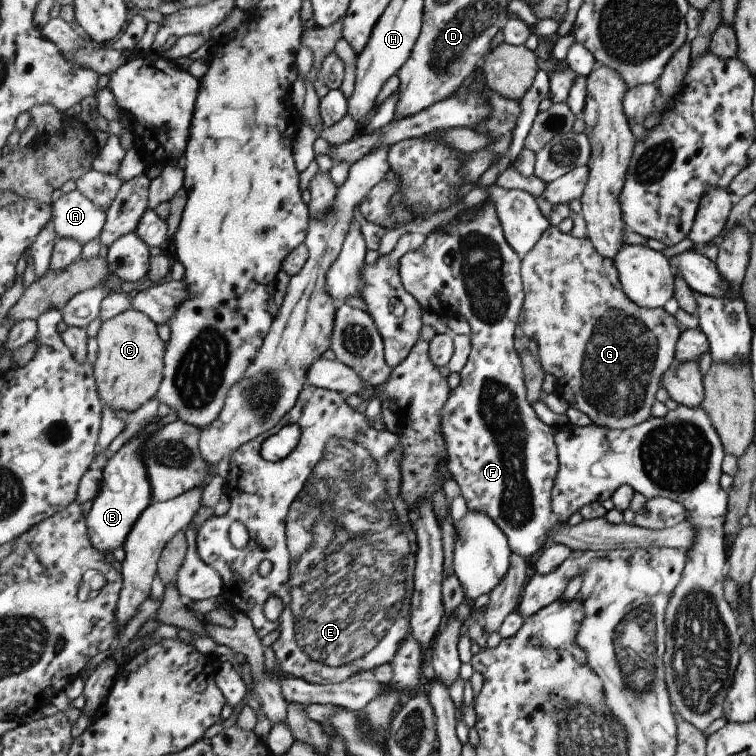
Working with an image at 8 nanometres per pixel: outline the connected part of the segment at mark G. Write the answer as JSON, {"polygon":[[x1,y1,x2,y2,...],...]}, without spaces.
{"polygon":[[556,226,549,227,549,230,546,230,543,233,543,236,539,239,539,242,535,245,535,248,525,256,524,259,522,259,522,276,524,279,524,289,526,292,526,301,524,302,524,311,525,311,525,319,524,322,521,323,521,329,525,333,525,336,533,337,539,346,538,349,538,359,541,361,542,367,544,368,545,372,554,377,555,380,555,391,559,393,563,398,567,399,567,402,570,404,571,407,580,410,581,412,585,413,589,418,591,418,592,422,596,425,607,427,610,429,628,429,631,427,634,427,635,425,641,424,642,422,645,422,646,420,649,420,649,409,651,408,651,404,655,401,654,394,657,392,657,388,660,387,660,378,662,377,662,374,670,368,671,364,674,362,674,348,676,340,680,336,680,331,675,325,675,318,673,315,670,315,665,312,663,308,647,308,642,307,641,305,638,305,636,302,633,302,630,298,628,293,624,291,624,285,620,281,620,272,617,270,616,267,616,261,605,258,595,246,594,242,589,238,583,238,578,239,573,236,570,236,569,234,565,234,564,232,561,232,561,229]]}

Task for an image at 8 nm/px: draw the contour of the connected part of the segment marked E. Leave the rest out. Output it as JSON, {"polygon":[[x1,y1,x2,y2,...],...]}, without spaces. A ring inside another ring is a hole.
{"polygon":[[308,382,304,386,304,390,301,391,300,399,297,401,296,407,292,411,285,415,279,425,268,430,265,434,259,435,243,447,238,448,235,452,232,452,230,459,230,471,229,474,229,490,236,490,231,492,229,497,230,508,222,516,211,517,198,532,198,551,201,558,217,570,222,575,225,586,223,595,229,600,229,606,233,608,235,612,241,611,247,613,254,622,259,636,267,636,269,632,273,630,280,630,278,639,271,645,272,650,275,652,275,657,278,660,278,664,281,670,287,675,292,675,310,683,318,685,330,685,339,684,349,680,353,674,357,672,363,672,364,670,375,670,381,665,392,663,397,656,397,651,402,642,405,641,412,632,412,598,415,586,416,575,416,562,418,559,418,534,414,525,414,512,411,512,408,502,402,495,402,462,405,456,405,449,401,442,400,436,397,433,390,432,387,429,375,430,373,426,369,426,367,422,367,416,363,412,359,412,354,408,351,408,347,402,345,402,346,395,332,390,322,389],[295,423,301,428,301,438,297,448,284,458,277,462,268,461,261,452,263,443,271,436,276,435,285,425],[293,504,293,512,289,516,289,544,287,544,287,530,285,530,285,522,287,522,287,514,289,514,289,508],[323,514,329,514,331,516,331,523,326,525,317,524,315,522,321,522],[233,522,241,522,248,531,249,541,242,548,237,549,231,540,229,540,229,528],[325,548,325,556,319,555],[271,596,277,596,283,600,284,609,276,622,267,620,265,612,263,612,263,603,267,598]]}

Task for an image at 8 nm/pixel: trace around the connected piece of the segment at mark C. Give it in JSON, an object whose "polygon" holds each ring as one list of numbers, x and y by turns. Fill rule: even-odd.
{"polygon":[[133,306,103,322,96,338,98,350,94,375,102,400,113,410,120,408,132,415,141,404,151,400,160,391,167,342,161,340,157,323]]}

